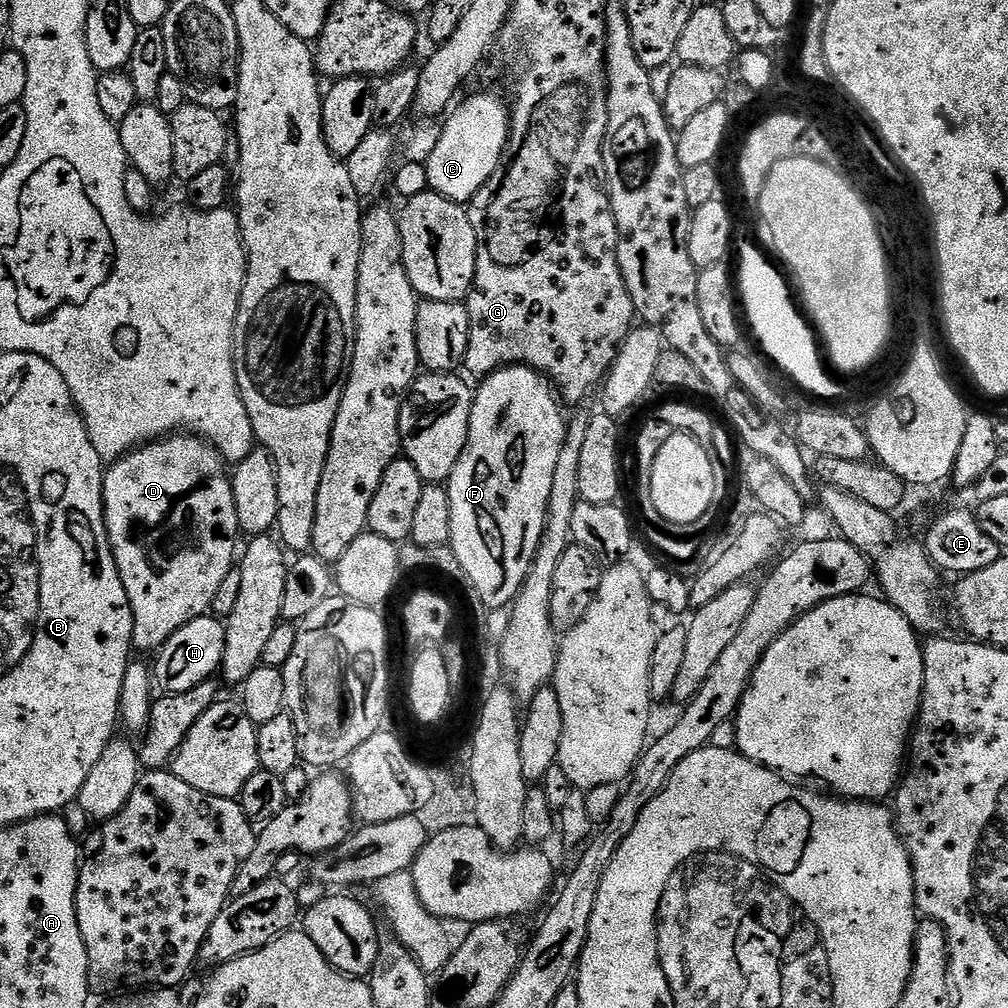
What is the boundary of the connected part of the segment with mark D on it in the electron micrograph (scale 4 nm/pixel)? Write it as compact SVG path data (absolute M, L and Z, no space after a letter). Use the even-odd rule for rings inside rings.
M168 434L163 438L157 438L143 446L133 448L131 452L113 459L107 465L104 473L104 525L108 531L108 541L112 547L124 589L130 598L132 642L139 651L140 648L144 652L150 651L149 653L153 650L159 650L176 633L177 627L183 624L185 620L190 620L197 614L207 613L212 607L212 600L215 598L219 586L222 585L223 579L234 569L234 561L238 556L236 536L239 537L241 531L238 512L234 510L232 482L226 468L224 472L223 459L225 460L225 457L221 455L216 445L209 442L205 437L195 434Z

